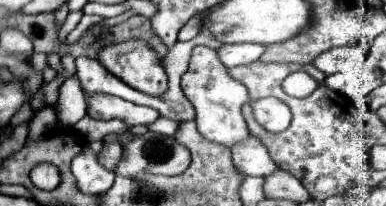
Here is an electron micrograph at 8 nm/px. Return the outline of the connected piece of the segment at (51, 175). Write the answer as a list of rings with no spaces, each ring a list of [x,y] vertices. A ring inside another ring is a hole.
[[[40,163],[30,172],[32,183],[39,189],[56,189],[60,185],[60,171],[56,165]]]

